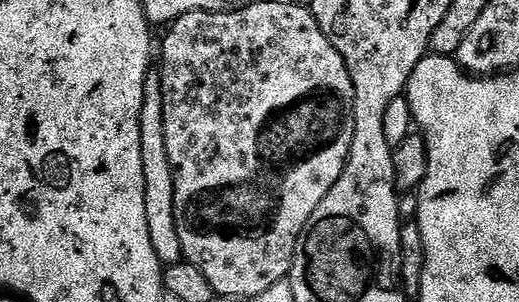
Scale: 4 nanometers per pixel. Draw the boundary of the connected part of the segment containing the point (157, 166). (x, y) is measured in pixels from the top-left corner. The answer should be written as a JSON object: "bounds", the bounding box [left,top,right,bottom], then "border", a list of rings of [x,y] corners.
{"bounds":[141,74,183,266],"border":[[[151,74],[147,77],[145,98],[141,110],[141,158],[145,170],[145,218],[149,218],[149,238],[153,241],[153,250],[157,258],[165,266],[178,264],[183,260],[181,238],[177,238],[177,222],[173,214],[173,170],[169,166],[169,154],[165,154],[165,122],[163,121],[163,99],[158,75]]]}

